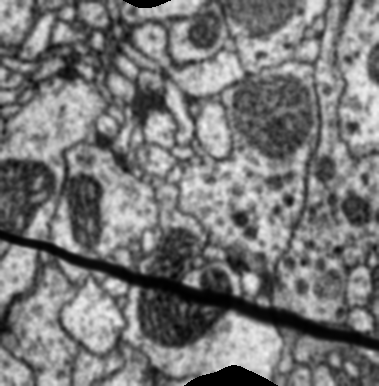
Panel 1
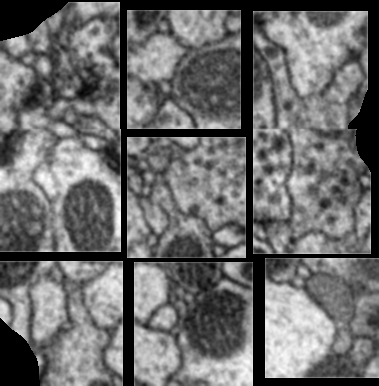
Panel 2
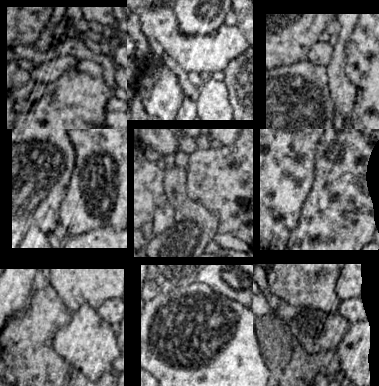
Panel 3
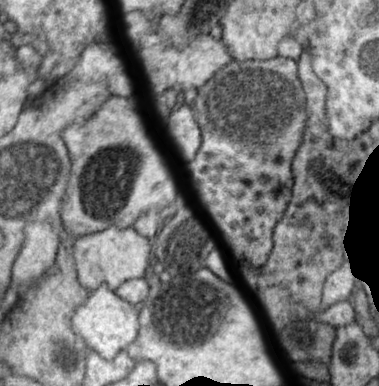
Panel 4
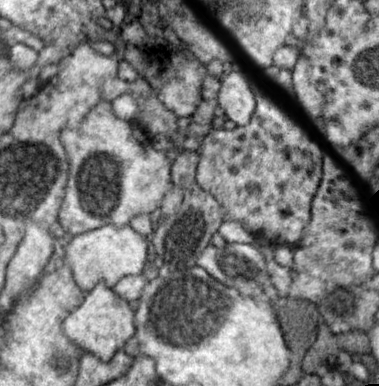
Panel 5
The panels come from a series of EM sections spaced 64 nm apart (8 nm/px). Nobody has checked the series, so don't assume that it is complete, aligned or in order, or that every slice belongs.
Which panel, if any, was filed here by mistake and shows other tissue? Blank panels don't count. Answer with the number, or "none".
none

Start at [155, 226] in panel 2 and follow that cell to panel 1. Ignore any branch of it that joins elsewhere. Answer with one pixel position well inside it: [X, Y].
[151, 239]

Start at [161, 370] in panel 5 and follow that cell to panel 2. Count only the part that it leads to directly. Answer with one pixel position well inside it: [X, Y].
[239, 341]

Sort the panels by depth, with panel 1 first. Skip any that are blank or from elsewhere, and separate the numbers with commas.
1, 3, 5, 4, 2

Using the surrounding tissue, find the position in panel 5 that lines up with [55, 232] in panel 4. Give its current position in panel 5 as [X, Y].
[52, 229]

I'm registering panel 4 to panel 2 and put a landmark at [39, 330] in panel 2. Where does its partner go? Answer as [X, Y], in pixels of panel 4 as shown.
[22, 267]

